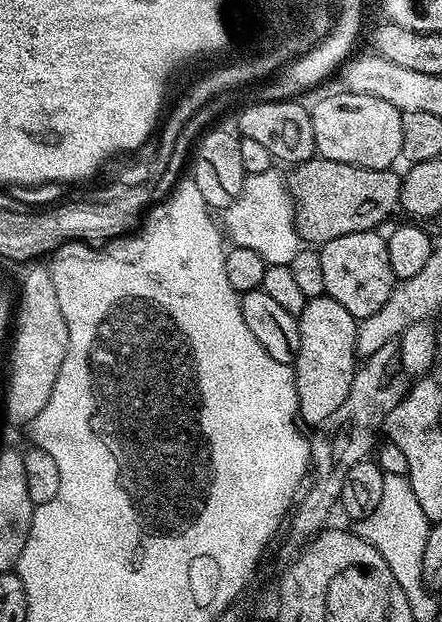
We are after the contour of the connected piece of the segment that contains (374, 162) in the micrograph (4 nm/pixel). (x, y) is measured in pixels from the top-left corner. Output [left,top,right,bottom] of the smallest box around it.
[310,91,404,169]

